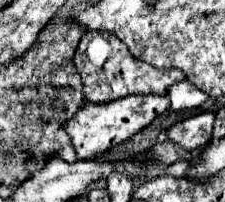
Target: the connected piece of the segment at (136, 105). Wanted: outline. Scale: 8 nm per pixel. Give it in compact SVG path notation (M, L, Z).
M127 96L125 100L113 100L109 104L87 102L77 116L65 124L65 132L71 136L71 144L77 150L79 158L93 158L109 152L113 146L129 140L139 130L149 126L159 114L169 110L167 96Z

